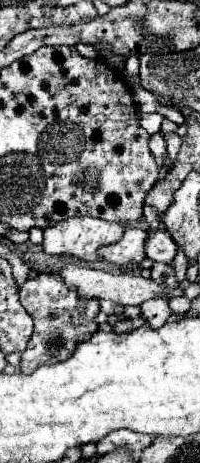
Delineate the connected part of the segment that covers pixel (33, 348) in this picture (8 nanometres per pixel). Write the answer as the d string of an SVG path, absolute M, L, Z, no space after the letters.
M42 273L36 279L28 279L20 287L20 303L26 309L26 313L34 319L34 333L20 361L22 373L32 373L44 363L58 363L72 357L76 345L88 341L98 331L98 301L90 299L88 303L80 303L80 299L76 299L76 291L64 287L64 281L58 275Z

